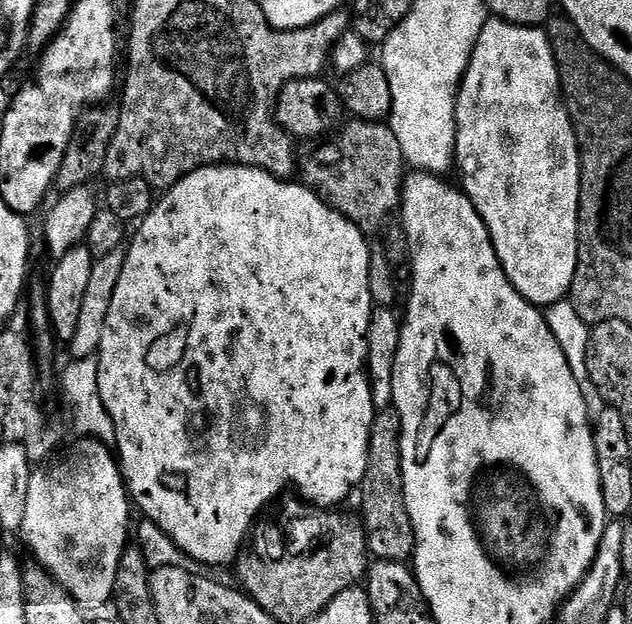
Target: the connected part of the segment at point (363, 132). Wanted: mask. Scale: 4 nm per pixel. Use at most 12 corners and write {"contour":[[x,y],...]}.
{"contour":[[349,119],[299,175],[361,232],[406,179],[387,123]]}

